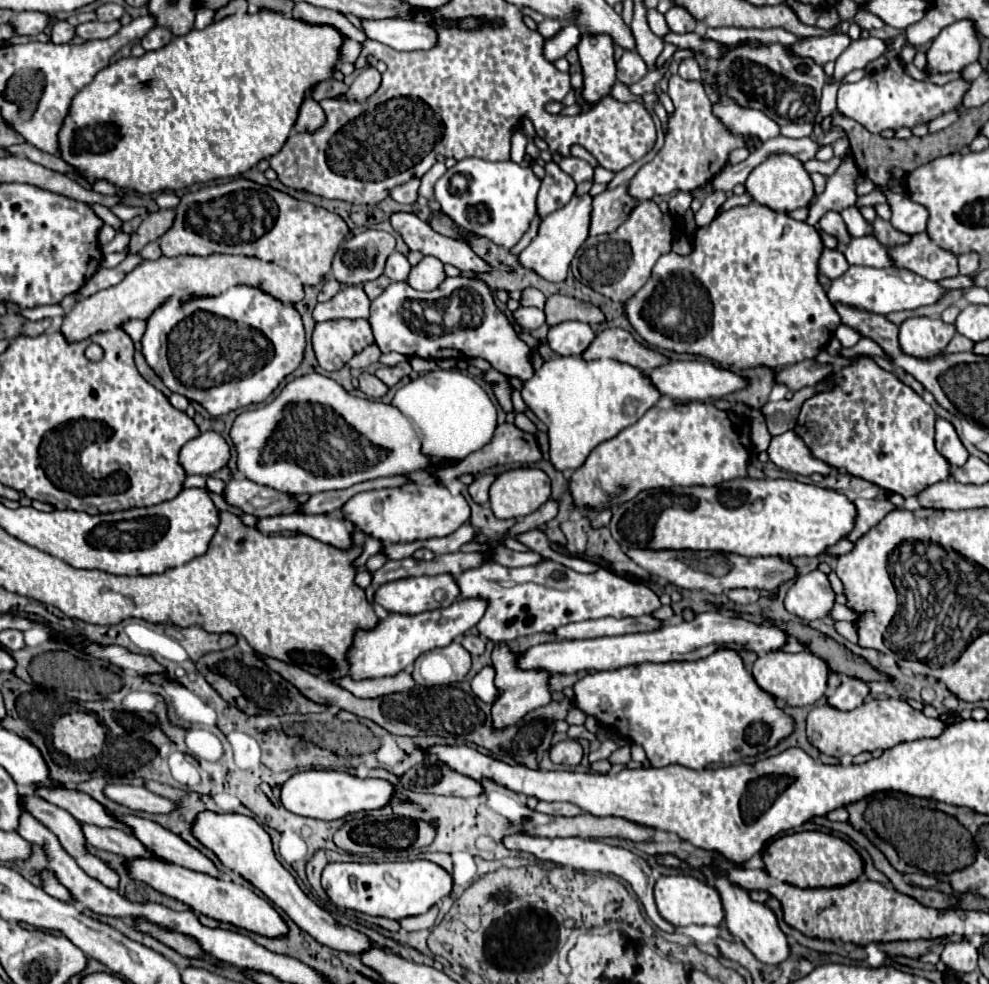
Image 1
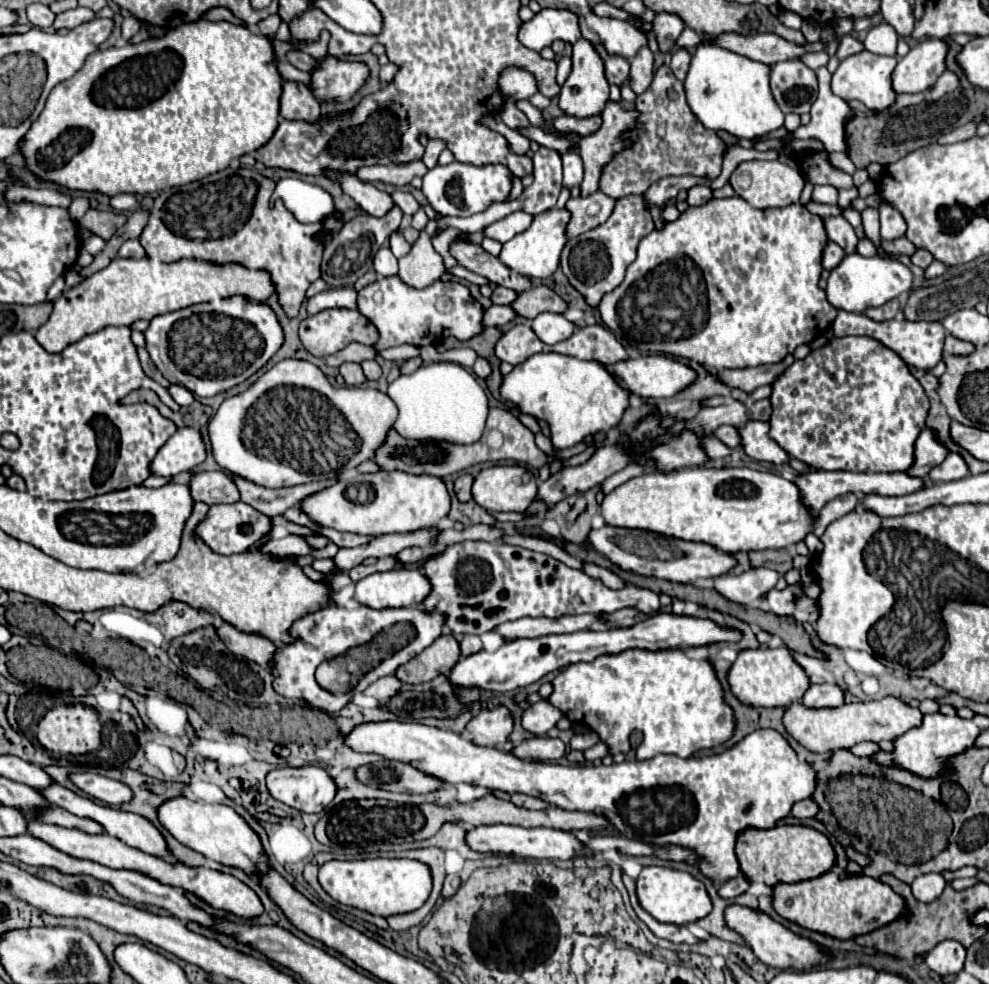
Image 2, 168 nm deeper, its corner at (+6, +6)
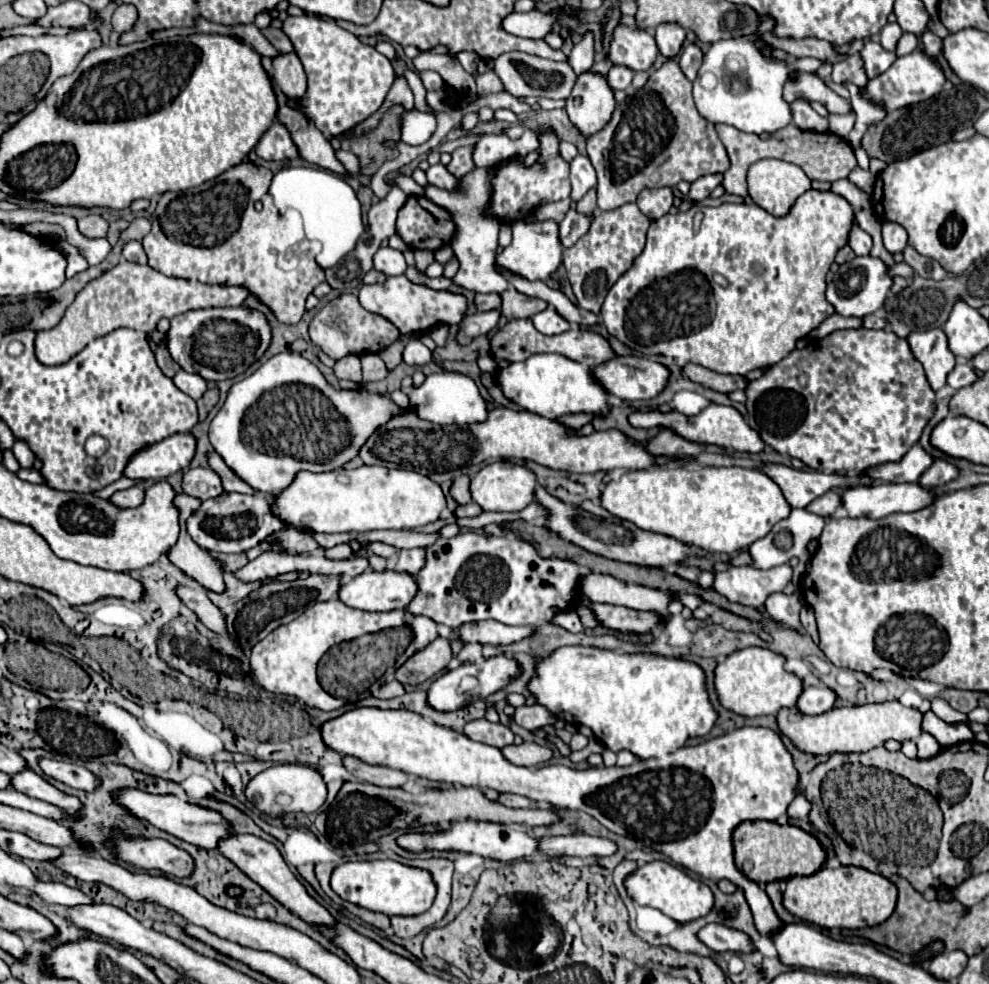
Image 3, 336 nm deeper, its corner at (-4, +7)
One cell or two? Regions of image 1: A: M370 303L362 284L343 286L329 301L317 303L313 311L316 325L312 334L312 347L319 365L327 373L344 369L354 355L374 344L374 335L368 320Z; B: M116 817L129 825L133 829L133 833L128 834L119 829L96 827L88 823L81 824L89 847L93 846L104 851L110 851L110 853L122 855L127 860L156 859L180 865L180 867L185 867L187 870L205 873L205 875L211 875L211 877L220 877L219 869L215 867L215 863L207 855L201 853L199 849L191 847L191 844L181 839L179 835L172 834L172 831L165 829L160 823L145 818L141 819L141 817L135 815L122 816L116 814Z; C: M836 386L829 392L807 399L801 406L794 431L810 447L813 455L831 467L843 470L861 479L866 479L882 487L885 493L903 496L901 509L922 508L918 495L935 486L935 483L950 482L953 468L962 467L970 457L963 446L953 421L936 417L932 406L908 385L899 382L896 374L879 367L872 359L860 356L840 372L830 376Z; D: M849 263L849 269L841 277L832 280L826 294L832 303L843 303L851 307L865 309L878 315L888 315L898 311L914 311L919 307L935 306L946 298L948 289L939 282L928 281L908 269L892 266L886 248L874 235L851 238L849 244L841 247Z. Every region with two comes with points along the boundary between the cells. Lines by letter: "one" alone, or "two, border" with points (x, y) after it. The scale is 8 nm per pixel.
A: two, border (367, 319), (361, 317), (340, 317), (316, 322)
B: two, border (132, 833), (148, 848), (164, 860)
C: two, border (938, 418), (935, 421), (934, 446), (950, 462), (952, 468)
D: two, border (849, 266), (851, 264), (875, 267), (891, 266)

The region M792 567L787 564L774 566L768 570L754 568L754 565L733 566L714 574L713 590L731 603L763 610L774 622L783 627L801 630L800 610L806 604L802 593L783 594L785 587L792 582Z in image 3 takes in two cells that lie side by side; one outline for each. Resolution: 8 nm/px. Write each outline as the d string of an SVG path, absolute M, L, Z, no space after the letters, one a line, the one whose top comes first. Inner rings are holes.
M787 564L768 570L754 568L754 565L733 566L714 574L713 590L731 603L764 609L767 597L783 592L792 582L792 567Z
M773 593L767 597L763 612L783 627L801 630L800 610L806 604L802 593Z

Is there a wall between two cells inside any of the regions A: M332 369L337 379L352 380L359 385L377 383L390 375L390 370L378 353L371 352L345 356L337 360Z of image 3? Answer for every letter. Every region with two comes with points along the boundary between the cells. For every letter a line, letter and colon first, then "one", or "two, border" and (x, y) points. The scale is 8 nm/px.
A: two, border (360, 355), (359, 360), (363, 382)

